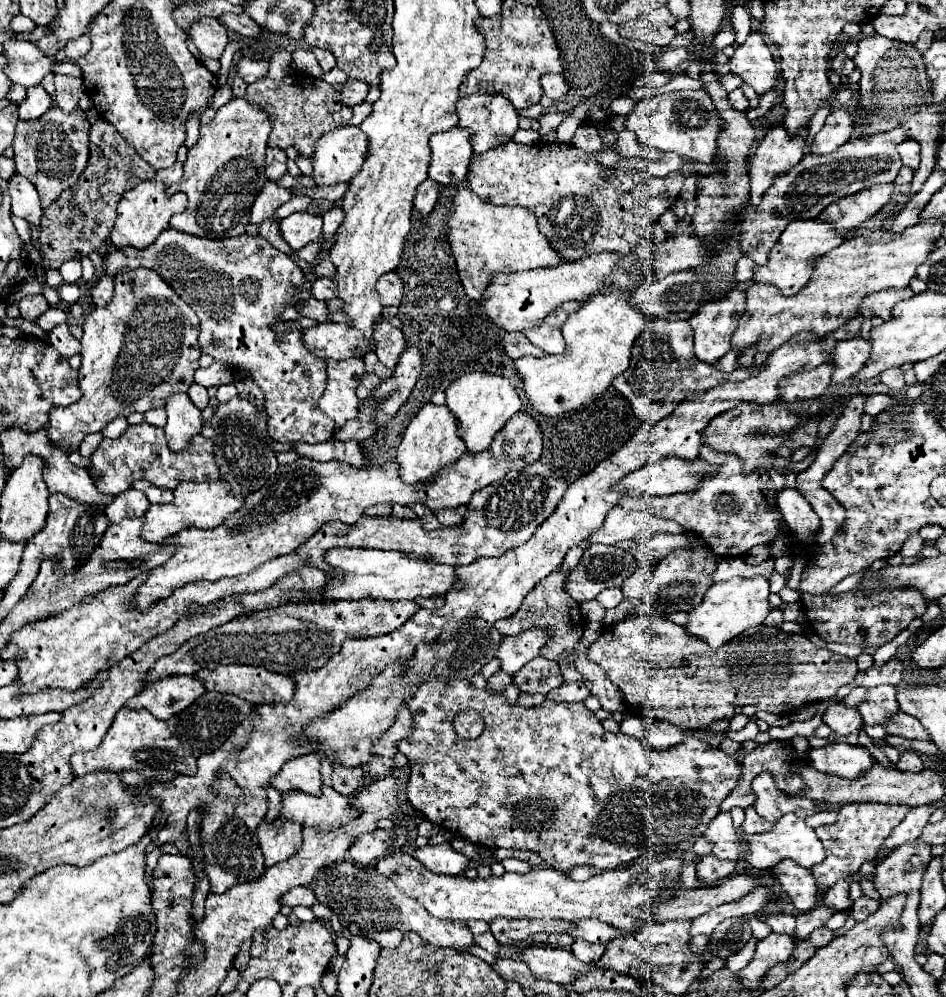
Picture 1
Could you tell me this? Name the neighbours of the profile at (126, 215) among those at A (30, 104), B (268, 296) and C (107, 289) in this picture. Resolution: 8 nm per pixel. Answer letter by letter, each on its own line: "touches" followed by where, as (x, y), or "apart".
A: apart
B: touches (146, 246)
C: apart

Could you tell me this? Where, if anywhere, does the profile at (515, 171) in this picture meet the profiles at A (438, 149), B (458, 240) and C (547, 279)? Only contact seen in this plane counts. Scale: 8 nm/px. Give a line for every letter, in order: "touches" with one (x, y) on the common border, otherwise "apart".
A: touches (468, 167)
B: touches (518, 206)
C: touches (592, 254)

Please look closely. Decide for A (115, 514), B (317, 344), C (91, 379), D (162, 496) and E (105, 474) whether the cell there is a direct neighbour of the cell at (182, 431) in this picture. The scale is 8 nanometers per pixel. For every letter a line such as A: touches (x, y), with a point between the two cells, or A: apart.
A: apart
B: apart
C: touches (172, 394)
D: apart
E: touches (174, 450)

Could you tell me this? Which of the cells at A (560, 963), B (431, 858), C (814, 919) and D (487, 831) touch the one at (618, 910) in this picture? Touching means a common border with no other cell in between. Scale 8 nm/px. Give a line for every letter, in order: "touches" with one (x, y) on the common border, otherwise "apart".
A: apart
B: touches (431, 870)
C: apart
D: touches (555, 869)

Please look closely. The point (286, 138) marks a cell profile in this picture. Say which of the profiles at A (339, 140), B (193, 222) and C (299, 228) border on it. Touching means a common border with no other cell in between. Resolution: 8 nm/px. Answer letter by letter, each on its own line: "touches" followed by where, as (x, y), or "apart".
A: touches (324, 134)
B: touches (265, 114)
C: apart

